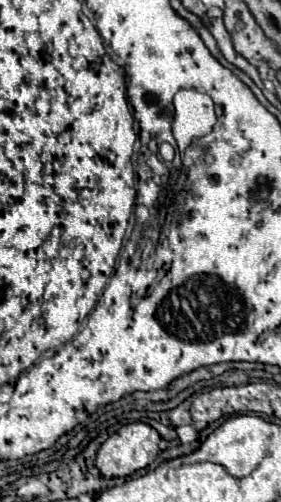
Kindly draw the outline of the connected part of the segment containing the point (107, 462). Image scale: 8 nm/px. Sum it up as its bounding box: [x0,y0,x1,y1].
[96,422,160,478]

